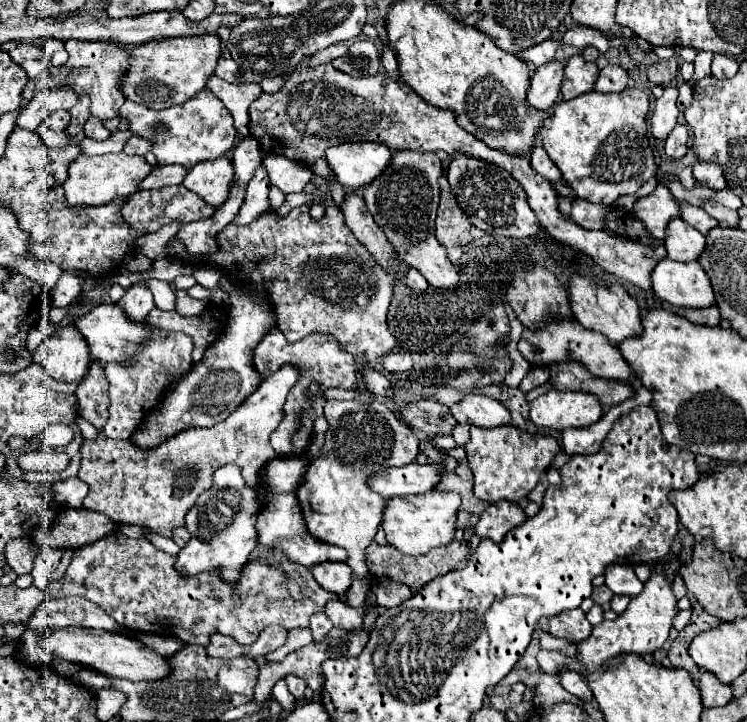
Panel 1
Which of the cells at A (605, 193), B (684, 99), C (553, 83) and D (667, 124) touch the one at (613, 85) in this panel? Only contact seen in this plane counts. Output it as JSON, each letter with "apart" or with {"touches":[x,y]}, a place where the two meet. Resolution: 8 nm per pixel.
{"A":{"touches":[610,92]},"B":"apart","C":"apart","D":"apart"}

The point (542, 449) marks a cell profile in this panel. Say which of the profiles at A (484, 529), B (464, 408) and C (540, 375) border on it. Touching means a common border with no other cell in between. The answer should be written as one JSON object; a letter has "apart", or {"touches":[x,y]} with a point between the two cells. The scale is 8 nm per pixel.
{"A":{"touches":[506,500]},"B":{"touches":[490,428]},"C":"apart"}

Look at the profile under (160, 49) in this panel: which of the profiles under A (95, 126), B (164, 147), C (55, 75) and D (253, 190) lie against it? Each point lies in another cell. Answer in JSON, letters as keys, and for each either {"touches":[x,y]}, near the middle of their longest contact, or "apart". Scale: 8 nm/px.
{"A":"apart","B":{"touches":[163,108]},"C":{"touches":[121,76]},"D":"apart"}

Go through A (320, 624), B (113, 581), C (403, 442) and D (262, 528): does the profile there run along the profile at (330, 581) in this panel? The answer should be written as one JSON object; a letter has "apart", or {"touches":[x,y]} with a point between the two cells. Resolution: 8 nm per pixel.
{"A":"apart","B":{"touches":[321,586]},"C":{"touches":[350,568]},"D":{"touches":[328,560]}}

